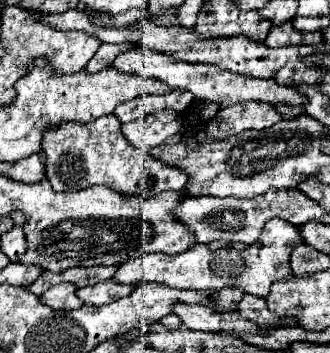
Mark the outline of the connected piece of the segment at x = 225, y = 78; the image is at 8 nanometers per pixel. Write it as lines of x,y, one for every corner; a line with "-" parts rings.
132,47
126,53
120,53
112,61
112,67
116,67
120,73
134,73
134,75
142,75
142,77
152,77
152,79
158,79
158,81
166,83
168,87
186,89
196,99
214,101
220,107
230,107
230,105
244,103
244,101
264,101
264,103
284,101
286,105
304,105
304,97
296,89
278,85
274,79
244,77
244,75
232,73
228,69
220,69
218,65
182,63
182,61
176,61
174,57
170,57
170,55
168,57
166,55
160,55
160,53
156,53
156,51
148,49
148,47

